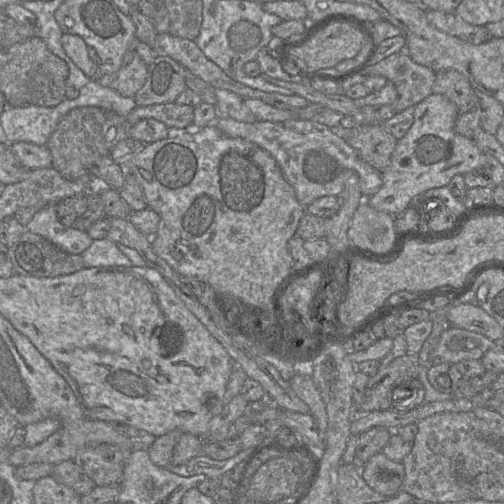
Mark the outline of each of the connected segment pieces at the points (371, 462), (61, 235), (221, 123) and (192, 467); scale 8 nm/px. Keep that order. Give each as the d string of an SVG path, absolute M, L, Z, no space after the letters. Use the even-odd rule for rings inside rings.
M382 452L373 455L362 465L361 473L371 489L387 497L400 492L405 477L403 464L388 459Z
M48 205L38 211L25 229L75 255L81 255L93 242L87 232L62 225L57 219L56 205Z
M218 116L213 124L227 137L244 139L268 151L305 208L320 197L338 196L351 173L358 174L364 198L375 194L383 184L378 170L365 162L344 139L333 134L329 127L316 121L293 118L282 122L245 123Z
M253 448L241 450L237 455L227 460L213 460L203 453L190 459L181 465L169 465L168 468L172 473L181 477L190 477L194 475L205 475L207 478L221 478L221 476L234 468L239 463L248 459L248 455Z

